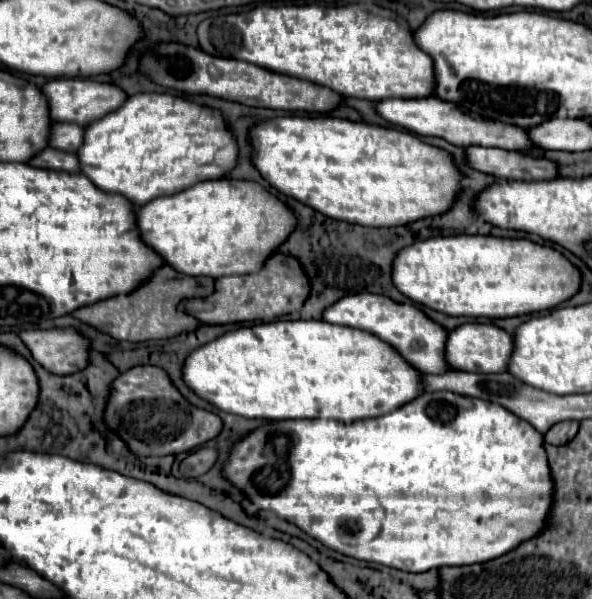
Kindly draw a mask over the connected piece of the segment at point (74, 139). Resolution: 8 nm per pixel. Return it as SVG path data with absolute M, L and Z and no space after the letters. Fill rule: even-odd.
M56 122L52 126L50 134L50 146L66 152L78 152L78 148L84 142L84 128L78 124L68 124L68 122Z

